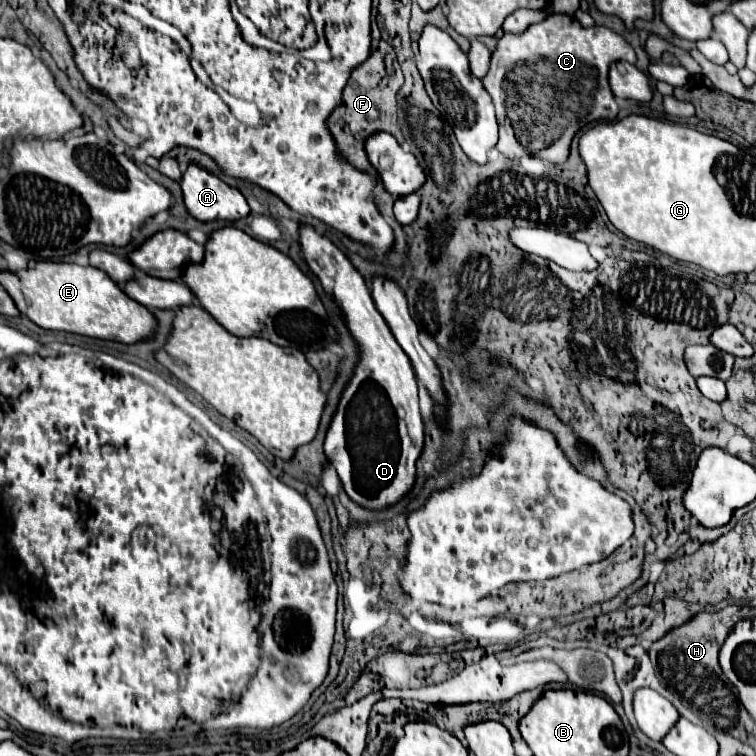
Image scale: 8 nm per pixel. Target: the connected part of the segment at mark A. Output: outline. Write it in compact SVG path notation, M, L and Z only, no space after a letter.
M190 164L188 170L184 172L182 176L182 192L184 192L184 204L188 208L188 212L202 220L202 222L208 222L208 220L228 220L228 222L236 222L244 216L250 214L250 206L246 202L246 198L240 194L240 190L228 186L226 182L222 182L218 176L214 176L212 172L204 170L202 166L196 166L196 164Z

